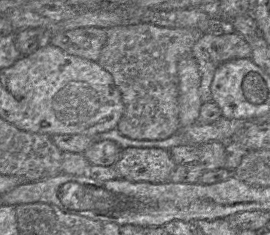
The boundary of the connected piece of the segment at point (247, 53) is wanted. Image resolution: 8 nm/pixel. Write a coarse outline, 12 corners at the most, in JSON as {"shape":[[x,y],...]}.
{"shape":[[232,29],[204,32],[190,52],[201,76],[201,101],[212,101],[215,70],[251,58]]}

